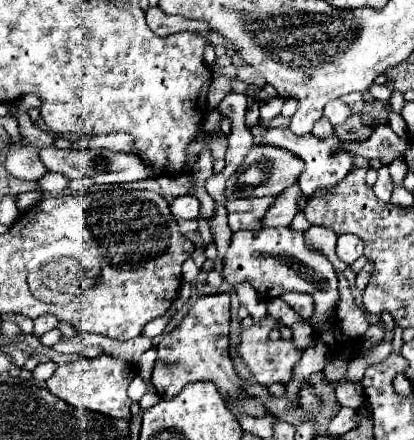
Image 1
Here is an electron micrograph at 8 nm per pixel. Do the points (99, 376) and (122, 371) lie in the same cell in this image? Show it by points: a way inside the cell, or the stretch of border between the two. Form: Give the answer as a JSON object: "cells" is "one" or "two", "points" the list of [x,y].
{"cells":"one","points":[[114,365]]}

